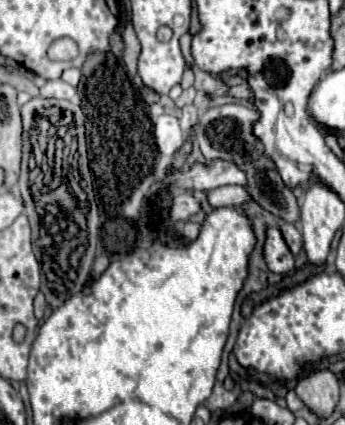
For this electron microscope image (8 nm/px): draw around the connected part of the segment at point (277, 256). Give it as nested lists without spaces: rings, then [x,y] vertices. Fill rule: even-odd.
[[[270,227],[268,229],[268,237],[266,237],[266,245],[264,245],[264,257],[266,257],[266,265],[270,271],[274,273],[290,273],[294,271],[294,255],[288,249],[288,245],[284,243],[284,237],[280,235],[280,229]]]

